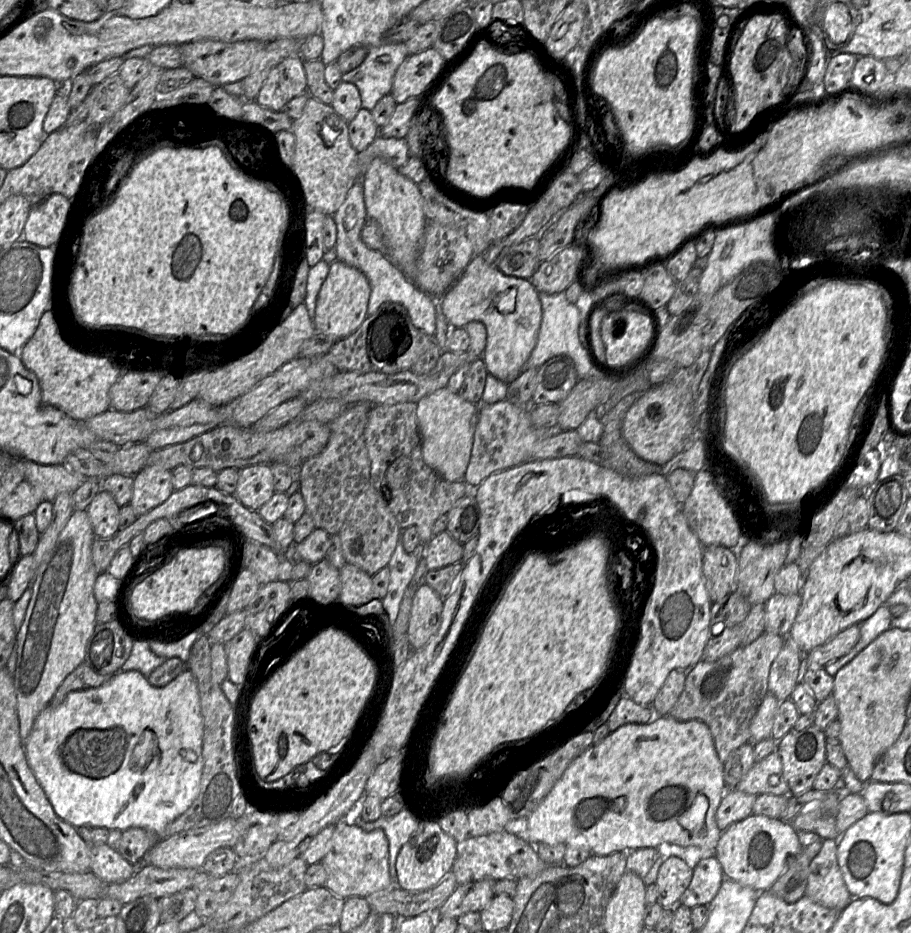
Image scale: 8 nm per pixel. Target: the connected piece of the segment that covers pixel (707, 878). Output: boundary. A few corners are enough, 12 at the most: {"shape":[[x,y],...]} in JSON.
{"shape":[[713,856],[703,857],[679,904],[709,905],[724,880]]}

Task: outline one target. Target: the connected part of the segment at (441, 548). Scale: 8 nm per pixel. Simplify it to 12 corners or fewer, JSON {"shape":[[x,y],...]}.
{"shape":[[447,531],[426,546],[428,570],[461,561],[463,544]]}

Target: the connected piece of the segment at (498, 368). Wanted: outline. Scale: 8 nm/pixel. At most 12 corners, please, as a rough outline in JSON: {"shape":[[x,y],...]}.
{"shape":[[475,255],[437,301],[453,329],[485,325],[482,359],[518,378],[542,322],[530,279]]}

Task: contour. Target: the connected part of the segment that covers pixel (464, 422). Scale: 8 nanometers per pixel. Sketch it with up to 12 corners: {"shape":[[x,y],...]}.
{"shape":[[441,388],[417,403],[425,462],[464,481],[479,405]]}

